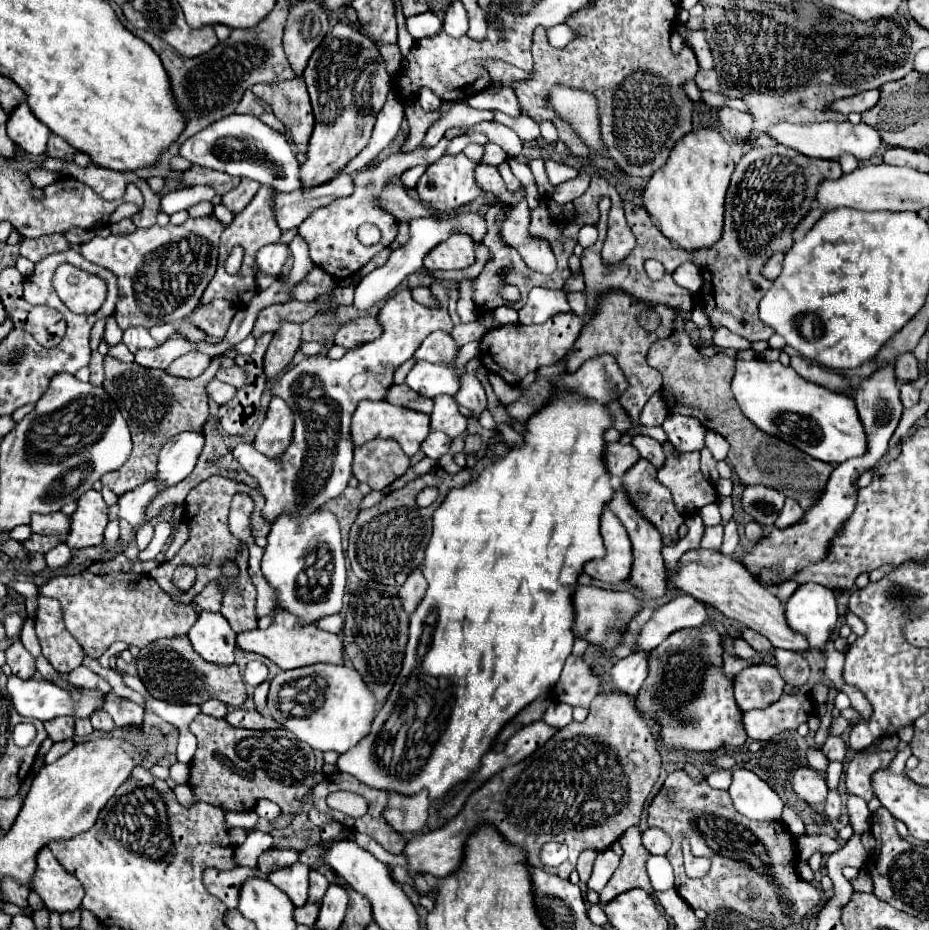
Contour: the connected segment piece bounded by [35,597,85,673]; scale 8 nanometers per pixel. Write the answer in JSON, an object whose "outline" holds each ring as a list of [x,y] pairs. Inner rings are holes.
{"outline":[[[39,597],[35,631],[41,641],[43,657],[59,671],[71,673],[85,657],[81,645],[71,637],[61,619],[61,607],[55,599]]]}

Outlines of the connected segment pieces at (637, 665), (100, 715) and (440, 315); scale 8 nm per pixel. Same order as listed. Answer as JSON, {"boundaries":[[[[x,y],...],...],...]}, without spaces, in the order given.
{"boundaries":[[[[633,653],[611,667],[611,681],[619,693],[635,697],[647,677],[647,653]]],[[[99,709],[97,713],[93,713],[93,723],[95,723],[95,729],[103,729],[103,731],[111,731],[115,727],[113,719],[103,709]]],[[[455,279],[433,281],[431,293],[437,299],[437,307],[425,307],[413,301],[407,289],[399,291],[395,297],[387,299],[379,311],[379,325],[383,327],[383,335],[379,339],[349,349],[337,361],[327,355],[307,357],[273,383],[271,393],[285,399],[295,413],[295,433],[291,445],[275,459],[261,455],[253,444],[246,442],[231,449],[243,469],[259,481],[267,499],[263,517],[269,523],[273,523],[273,519],[283,511],[311,513],[345,491],[349,479],[353,477],[353,443],[349,437],[349,423],[357,403],[361,399],[381,401],[385,391],[393,385],[393,371],[413,357],[423,339],[437,329],[443,329],[445,333],[453,329],[447,305],[449,291],[455,285]]]]}

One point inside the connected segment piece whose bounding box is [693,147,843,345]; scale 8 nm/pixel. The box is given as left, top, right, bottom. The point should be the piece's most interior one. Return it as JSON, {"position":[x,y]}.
{"position":[771,189]}

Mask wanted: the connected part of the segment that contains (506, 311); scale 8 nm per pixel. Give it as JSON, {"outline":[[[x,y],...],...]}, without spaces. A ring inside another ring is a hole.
{"outline":[[[501,305],[493,311],[495,315],[495,327],[507,325],[507,323],[517,323],[517,309],[513,309],[511,305]]]}

